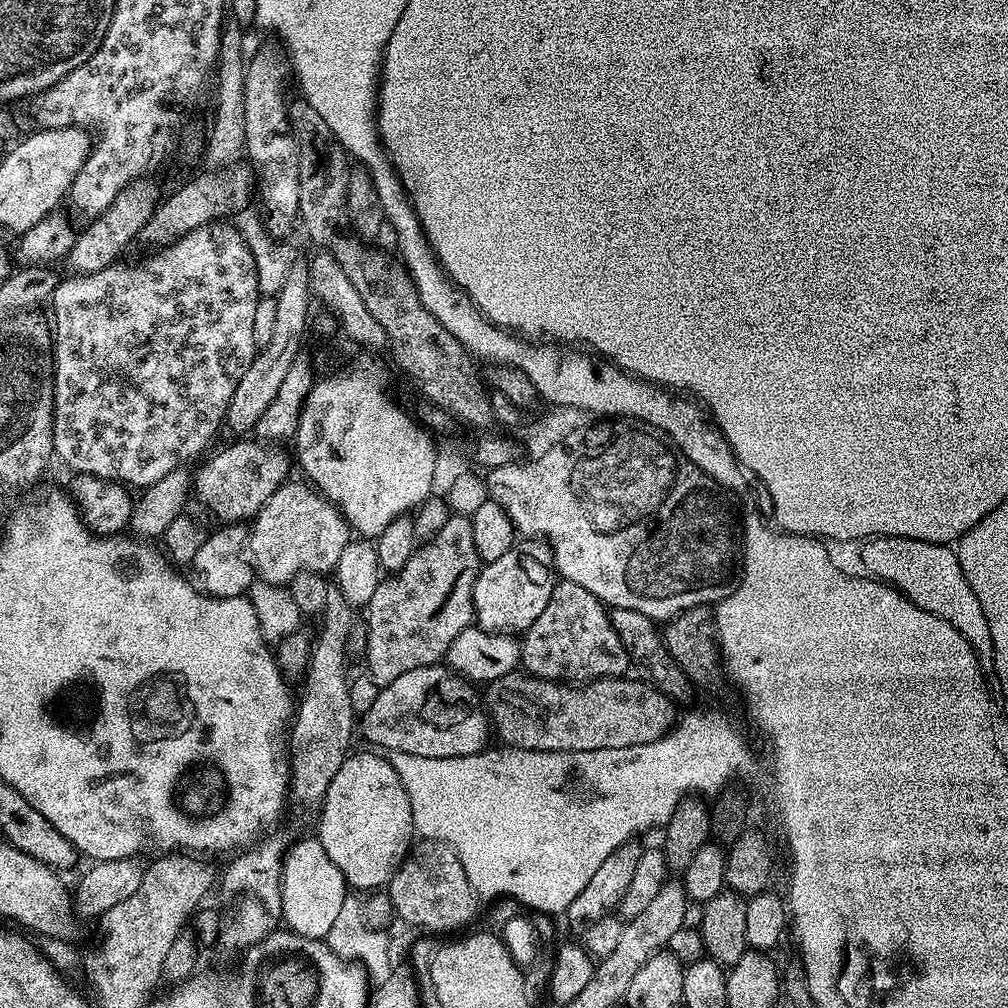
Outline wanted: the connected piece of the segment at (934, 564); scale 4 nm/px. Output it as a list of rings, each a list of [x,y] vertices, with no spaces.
[[[867,536],[862,544],[856,544],[854,538],[845,541],[842,567],[847,576],[867,577],[897,588],[914,606],[950,622],[970,642],[981,665],[991,665],[994,642],[990,638],[990,622],[986,622],[986,614],[982,614],[982,606],[974,590],[970,590],[970,582],[966,582],[966,574],[962,574],[962,566],[949,545],[896,536]]]

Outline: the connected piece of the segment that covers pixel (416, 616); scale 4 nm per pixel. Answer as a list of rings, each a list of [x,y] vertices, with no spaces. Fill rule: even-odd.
[[[442,540],[442,549],[442,558],[440,558],[441,552],[438,552],[436,554],[436,561],[434,562],[430,562],[428,558],[426,560],[416,560],[418,562],[418,570],[414,570],[416,566],[407,561],[406,566],[391,578],[381,579],[377,590],[374,592],[374,596],[370,598],[366,605],[366,612],[368,612],[368,672],[372,675],[372,680],[376,683],[375,687],[377,689],[385,688],[390,682],[394,682],[394,678],[402,678],[402,674],[406,674],[410,670],[418,670],[422,666],[430,666],[431,664],[443,661],[448,647],[454,642],[454,638],[458,637],[459,632],[463,628],[473,623],[472,583],[476,580],[476,573],[482,567],[480,555],[477,554],[474,544],[470,544],[470,540]]]

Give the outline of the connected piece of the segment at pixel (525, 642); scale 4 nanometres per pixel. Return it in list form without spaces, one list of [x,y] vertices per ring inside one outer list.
[[[561,579],[552,588],[550,602],[546,602],[546,610],[534,618],[534,622],[523,633],[520,645],[520,664],[529,676],[537,676],[543,680],[557,682],[600,682],[605,678],[620,678],[630,668],[628,651],[622,646],[618,634],[610,619],[610,612],[600,599],[590,590],[578,586],[578,582]]]

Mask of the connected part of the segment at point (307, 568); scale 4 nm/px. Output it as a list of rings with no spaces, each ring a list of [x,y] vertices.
[[[288,480],[275,490],[274,494],[268,498],[253,517],[249,529],[248,550],[261,579],[270,584],[284,586],[291,583],[293,577],[300,572],[326,574],[333,571],[341,553],[351,539],[351,525],[332,501],[325,499],[305,481],[293,482],[293,480]]]

